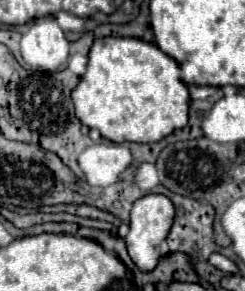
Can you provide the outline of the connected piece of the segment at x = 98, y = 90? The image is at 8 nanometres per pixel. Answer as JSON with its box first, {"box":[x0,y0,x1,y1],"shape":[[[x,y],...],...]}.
{"box":[72,38,190,142],"shape":[[[96,38],[86,72],[72,90],[76,118],[112,142],[158,142],[188,122],[190,94],[180,80],[180,66],[158,46],[138,38]]]}

